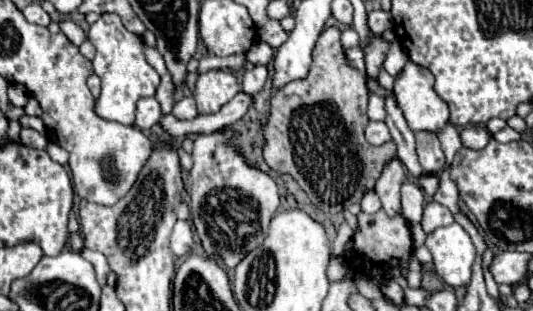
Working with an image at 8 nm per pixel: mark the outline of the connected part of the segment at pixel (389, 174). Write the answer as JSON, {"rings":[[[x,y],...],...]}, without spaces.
{"rings":[[[394,156],[392,160],[388,160],[388,164],[384,166],[380,178],[376,180],[374,190],[380,196],[382,208],[394,216],[400,212],[400,186],[404,184],[406,178],[406,170],[402,166],[402,162],[398,160],[398,156]]]}

